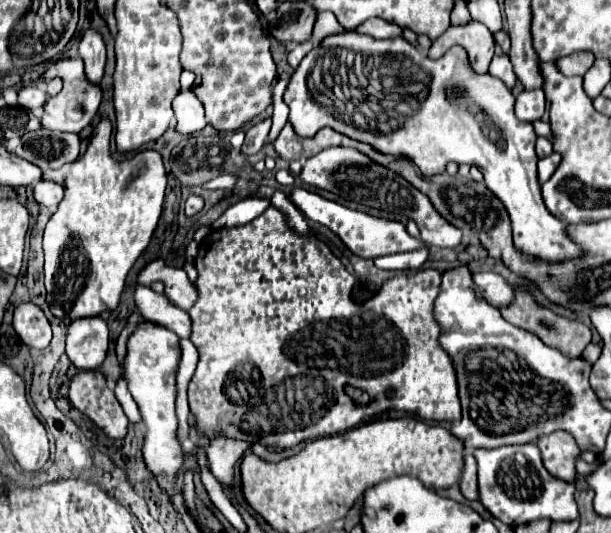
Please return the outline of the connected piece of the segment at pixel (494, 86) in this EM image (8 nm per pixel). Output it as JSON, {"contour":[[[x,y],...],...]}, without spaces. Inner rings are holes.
{"contour":[[[356,31],[328,35],[302,59],[300,67],[292,73],[284,93],[284,103],[290,109],[288,121],[300,137],[314,137],[322,127],[332,127],[338,133],[374,145],[382,153],[408,157],[426,177],[444,173],[448,161],[476,165],[484,175],[486,187],[504,203],[510,215],[514,247],[518,251],[524,251],[526,255],[532,255],[548,263],[566,263],[572,259],[580,259],[586,253],[578,243],[574,243],[568,237],[568,225],[552,217],[542,201],[540,183],[536,175],[536,133],[532,123],[516,119],[512,91],[498,77],[490,73],[480,75],[472,71],[468,55],[462,51],[462,47],[450,47],[440,59],[430,59],[404,37],[374,39]],[[346,51],[352,51],[360,55],[362,61],[366,61],[366,79],[352,79],[350,71],[346,71],[346,77],[328,71],[350,69],[350,65],[346,65]],[[326,57],[336,57],[334,67],[326,67]]]}

